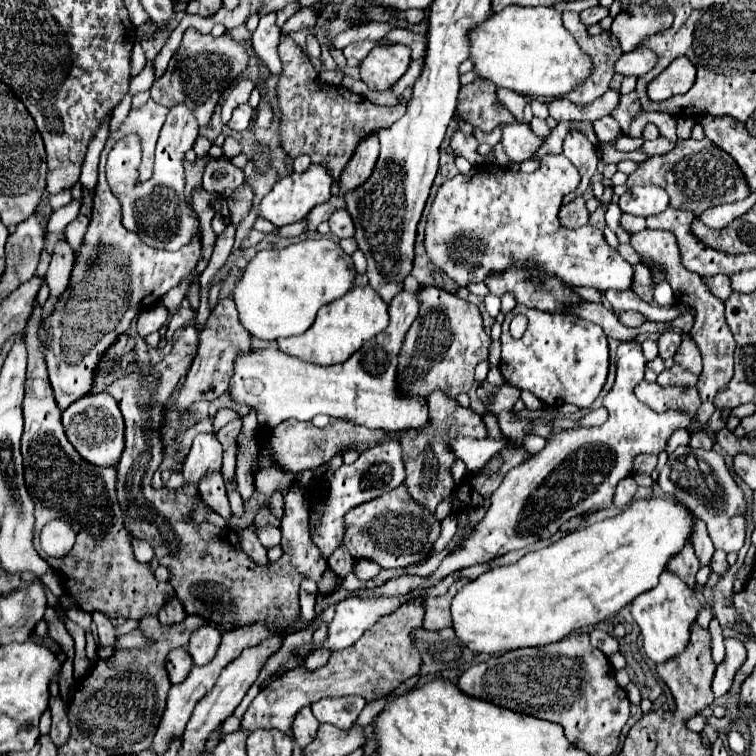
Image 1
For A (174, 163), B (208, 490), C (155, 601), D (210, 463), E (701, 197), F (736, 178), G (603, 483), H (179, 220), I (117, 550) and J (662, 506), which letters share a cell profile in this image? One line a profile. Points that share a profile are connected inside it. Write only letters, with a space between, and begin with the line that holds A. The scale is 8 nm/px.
A H
B
C I
D
E F
G
J

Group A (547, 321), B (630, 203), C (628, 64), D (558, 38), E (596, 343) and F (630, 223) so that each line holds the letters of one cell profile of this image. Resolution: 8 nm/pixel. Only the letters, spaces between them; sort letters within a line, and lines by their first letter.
A E
B
C
D
F

